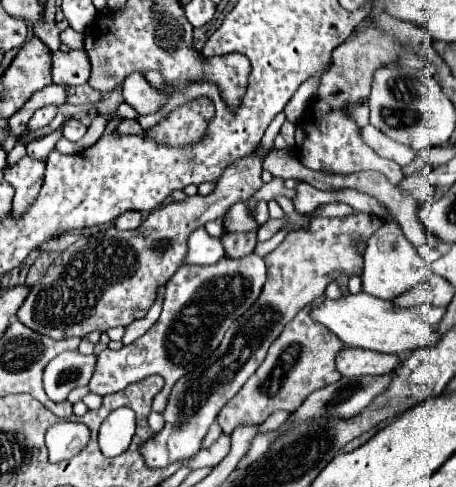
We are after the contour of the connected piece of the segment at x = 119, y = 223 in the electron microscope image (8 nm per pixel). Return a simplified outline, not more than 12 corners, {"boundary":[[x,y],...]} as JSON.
{"boundary":[[125,212],[115,220],[119,230],[141,226],[139,212]]}

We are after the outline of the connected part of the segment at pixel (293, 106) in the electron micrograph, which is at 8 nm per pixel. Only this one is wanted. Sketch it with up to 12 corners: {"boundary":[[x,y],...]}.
{"boundary":[[315,74],[285,106],[287,120],[301,120],[307,98],[315,94],[321,74]]}

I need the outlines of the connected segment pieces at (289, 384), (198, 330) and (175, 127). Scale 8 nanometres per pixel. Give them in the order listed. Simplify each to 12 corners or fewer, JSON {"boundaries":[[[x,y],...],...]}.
{"boundaries":[[[309,318],[285,326],[217,416],[223,434],[293,412],[341,378],[345,344]],[[257,254],[179,268],[159,320],[99,354],[105,396],[159,374],[173,384],[221,344],[259,298]],[[195,98],[171,110],[149,136],[189,146],[205,134],[215,106]]]}

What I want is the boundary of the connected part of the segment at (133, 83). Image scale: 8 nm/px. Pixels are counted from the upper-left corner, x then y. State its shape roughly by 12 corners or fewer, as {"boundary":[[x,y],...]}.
{"boundary":[[143,74],[127,76],[123,100],[139,116],[155,112],[165,96]]}

